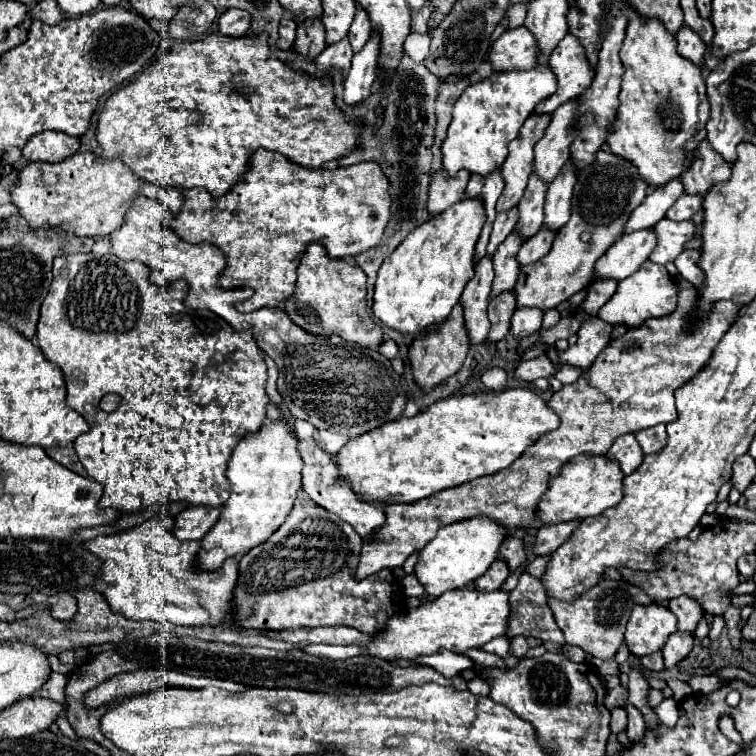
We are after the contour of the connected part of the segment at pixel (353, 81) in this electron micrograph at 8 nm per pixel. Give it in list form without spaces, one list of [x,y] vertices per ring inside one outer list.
[[[372,32],[372,38],[366,42],[366,46],[352,58],[352,68],[344,82],[344,102],[348,106],[362,104],[372,94],[372,84],[378,74],[378,54],[378,36]]]

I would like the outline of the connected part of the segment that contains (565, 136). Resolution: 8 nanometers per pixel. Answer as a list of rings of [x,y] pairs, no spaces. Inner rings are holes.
[[[578,100],[562,104],[554,114],[552,122],[546,128],[544,136],[534,146],[534,174],[550,184],[562,166],[570,158],[570,144],[576,136],[572,130],[572,120],[578,114]]]

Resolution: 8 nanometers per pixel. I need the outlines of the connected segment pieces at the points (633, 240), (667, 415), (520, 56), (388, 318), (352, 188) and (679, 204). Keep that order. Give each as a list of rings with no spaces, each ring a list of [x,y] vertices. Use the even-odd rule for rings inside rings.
[[[638,230],[632,234],[622,236],[608,248],[604,256],[596,262],[596,276],[592,280],[616,280],[622,282],[624,278],[632,276],[644,260],[648,260],[650,252],[656,246],[656,234],[650,230]]]
[[[678,278],[678,288],[678,308],[672,316],[646,320],[640,328],[628,328],[620,338],[612,340],[600,356],[596,356],[594,364],[582,372],[574,384],[562,386],[554,392],[548,406],[560,416],[560,426],[540,436],[536,444],[532,444],[532,448],[528,448],[528,452],[524,452],[524,456],[504,472],[498,472],[496,476],[482,476],[480,480],[462,484],[460,488],[436,492],[436,496],[428,496],[416,504],[386,504],[384,528],[376,532],[374,542],[364,542],[354,578],[368,578],[382,568],[400,568],[404,560],[432,540],[442,526],[470,520],[474,516],[486,516],[508,530],[522,530],[534,536],[538,532],[534,510],[548,488],[548,476],[556,476],[560,466],[564,466],[572,456],[604,454],[622,434],[676,420],[678,412],[674,404],[674,390],[706,366],[716,344],[728,332],[740,310],[734,302],[722,300],[706,318],[694,320],[692,314],[696,310],[698,292],[684,278]]]
[[[524,26],[516,30],[506,30],[492,44],[488,62],[492,64],[492,72],[512,72],[512,70],[534,68],[538,62],[536,38]]]
[[[500,170],[492,172],[492,176],[488,178],[470,176],[464,200],[456,202],[440,216],[432,216],[426,224],[410,232],[410,236],[400,244],[400,248],[396,248],[396,252],[392,252],[392,256],[388,256],[378,270],[374,302],[372,302],[372,316],[376,320],[380,320],[388,328],[398,330],[400,334],[420,340],[426,338],[428,328],[440,326],[448,318],[454,304],[458,304],[464,286],[474,276],[472,254],[474,262],[486,254],[486,244],[496,218],[494,206],[502,188],[504,180],[500,176]],[[468,198],[480,198],[484,208],[480,200],[468,200]]]
[[[264,148],[252,154],[252,164],[248,166],[248,172],[244,172],[244,180],[240,180],[236,188],[230,188],[218,200],[212,200],[212,196],[204,188],[192,188],[188,192],[184,190],[182,194],[184,194],[184,206],[180,208],[178,214],[174,214],[168,226],[186,242],[200,244],[206,240],[208,244],[224,252],[226,274],[230,280],[220,280],[218,286],[222,286],[224,290],[234,288],[254,290],[254,294],[248,300],[236,304],[238,312],[254,312],[264,306],[282,308],[284,300],[288,300],[288,296],[292,296],[294,292],[296,268],[300,256],[304,254],[310,242],[318,242],[324,248],[328,248],[330,258],[342,258],[346,254],[356,256],[380,242],[382,232],[390,220],[388,180],[378,164],[360,162],[346,168],[312,170],[292,164],[282,154]]]
[[[680,196],[676,200],[676,204],[672,204],[672,208],[666,212],[668,220],[690,220],[694,216],[694,212],[698,212],[702,208],[702,196]]]

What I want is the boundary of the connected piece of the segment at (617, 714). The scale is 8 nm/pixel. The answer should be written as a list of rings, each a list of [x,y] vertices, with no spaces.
[[[614,708],[610,710],[612,718],[610,718],[610,732],[618,734],[622,730],[626,730],[626,710],[624,708]]]

